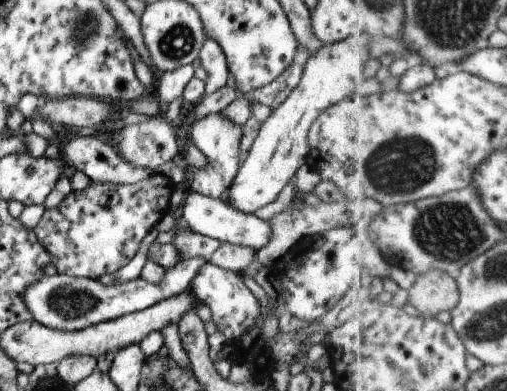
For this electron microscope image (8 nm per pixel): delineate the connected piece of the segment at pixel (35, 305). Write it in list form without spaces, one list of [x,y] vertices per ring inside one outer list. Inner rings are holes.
[[[197,256],[197,258],[189,258],[187,260],[183,259],[177,262],[177,266],[165,270],[163,280],[161,280],[159,284],[150,283],[142,277],[138,277],[127,282],[117,284],[113,283],[111,286],[107,286],[99,282],[97,279],[73,277],[61,273],[53,274],[53,276],[47,275],[27,287],[25,294],[23,294],[23,302],[25,302],[27,310],[29,310],[33,315],[34,320],[43,324],[43,326],[55,330],[77,331],[91,325],[113,320],[123,315],[145,310],[147,307],[151,307],[157,302],[163,302],[163,300],[167,300],[167,298],[171,298],[171,296],[181,294],[183,290],[188,290],[190,288],[191,280],[193,280],[195,274],[201,270],[201,266],[207,264],[207,261],[207,258],[201,258],[201,256]]]

